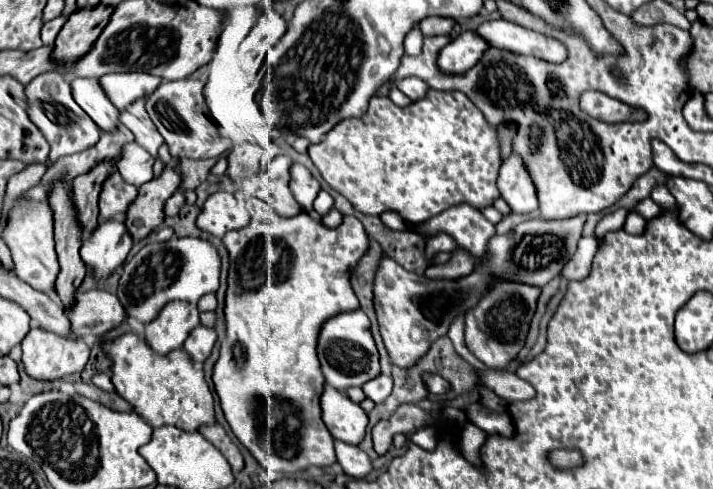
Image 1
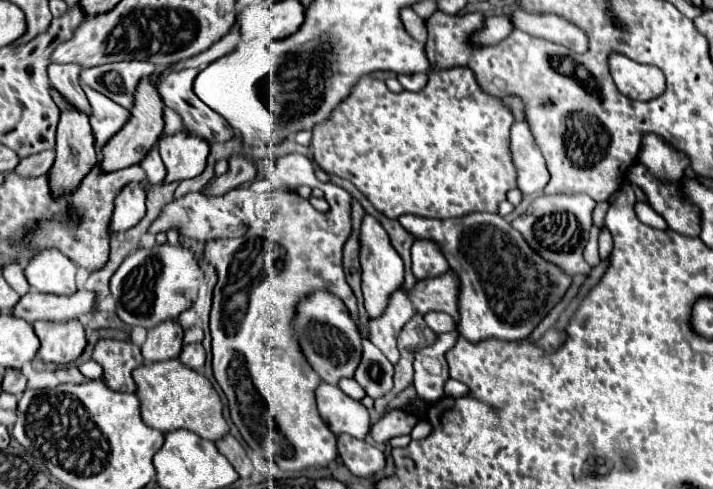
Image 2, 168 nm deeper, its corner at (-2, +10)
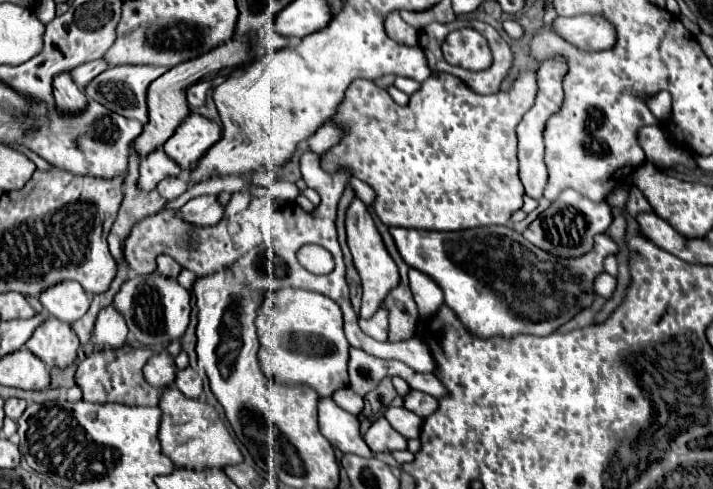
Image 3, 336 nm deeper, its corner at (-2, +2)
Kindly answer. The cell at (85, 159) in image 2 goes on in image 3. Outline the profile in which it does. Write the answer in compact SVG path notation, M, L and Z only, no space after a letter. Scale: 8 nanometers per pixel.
M69 71L59 73L53 79L53 97L61 111L81 111L81 105L87 105L85 93L73 83Z

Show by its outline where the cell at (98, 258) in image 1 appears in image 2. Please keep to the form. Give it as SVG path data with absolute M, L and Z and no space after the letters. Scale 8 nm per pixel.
M127 185L115 199L115 211L109 223L109 237L135 227L145 217L145 189L141 185Z

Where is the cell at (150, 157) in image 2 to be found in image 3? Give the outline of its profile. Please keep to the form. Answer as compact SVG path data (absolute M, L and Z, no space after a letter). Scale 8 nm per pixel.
M169 177L169 179L163 179L163 181L157 185L157 191L159 191L159 195L161 195L163 199L173 201L173 199L177 199L179 195L183 195L183 193L187 191L187 181Z

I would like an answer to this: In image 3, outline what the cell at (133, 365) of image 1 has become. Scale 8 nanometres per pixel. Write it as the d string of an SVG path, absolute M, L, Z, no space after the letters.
M171 385L163 389L159 407L163 411L159 427L161 449L175 463L175 467L203 471L203 469L225 469L227 465L243 463L243 455L237 443L233 441L225 423L219 419L217 411L209 403L183 397L175 389L175 385Z

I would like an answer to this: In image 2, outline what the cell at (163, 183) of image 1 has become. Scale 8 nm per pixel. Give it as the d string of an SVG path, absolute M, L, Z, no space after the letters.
M181 131L177 135L161 139L159 151L167 169L163 183L173 183L203 173L205 159L209 155L209 145L203 139L189 137Z

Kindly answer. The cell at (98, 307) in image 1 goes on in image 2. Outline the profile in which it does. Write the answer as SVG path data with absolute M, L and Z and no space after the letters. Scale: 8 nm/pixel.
M29 289L29 293L25 293L13 307L13 313L17 317L27 319L29 323L37 319L61 323L91 313L95 309L95 303L97 303L97 293L89 289L77 289L71 297L39 293L35 289Z

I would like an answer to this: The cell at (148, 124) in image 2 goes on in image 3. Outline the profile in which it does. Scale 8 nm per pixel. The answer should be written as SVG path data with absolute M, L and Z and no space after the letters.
M243 35L243 37L235 37L229 39L221 45L217 45L217 49L211 49L209 53L203 53L201 57L195 57L193 61L185 61L173 69L169 69L167 73L163 73L163 77L155 79L149 85L149 123L143 127L141 137L137 137L135 141L135 149L143 155L155 151L157 147L165 145L165 141L175 133L175 129L181 125L181 121L191 113L189 105L185 101L185 89L197 81L203 79L215 79L215 77L229 77L237 67L241 67L243 63L251 63L251 35Z

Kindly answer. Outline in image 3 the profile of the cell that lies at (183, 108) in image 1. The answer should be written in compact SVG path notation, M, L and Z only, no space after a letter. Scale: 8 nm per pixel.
M199 81L195 85L191 85L187 89L187 103L189 105L197 105L197 107L203 107L205 105L205 99L207 99L207 91L211 89L211 81Z

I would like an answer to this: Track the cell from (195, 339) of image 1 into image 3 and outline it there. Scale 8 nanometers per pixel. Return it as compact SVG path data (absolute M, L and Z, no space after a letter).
M187 367L187 369L183 369L183 371L179 371L177 373L177 379L175 379L175 387L185 395L185 397L189 397L189 399L199 399L201 397L201 379L199 379L199 375L197 375L197 371L195 369L191 369L191 367Z

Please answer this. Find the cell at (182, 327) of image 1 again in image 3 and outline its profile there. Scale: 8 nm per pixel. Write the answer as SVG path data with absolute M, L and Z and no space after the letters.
M157 353L155 357L151 357L143 369L145 381L157 389L165 389L175 381L175 361L171 355L167 353Z

